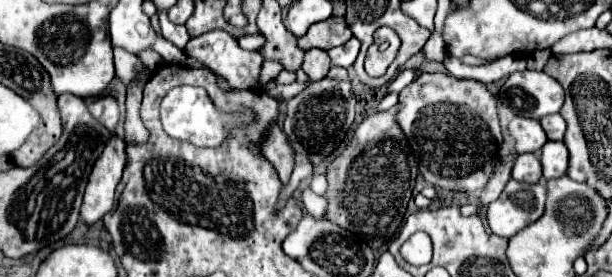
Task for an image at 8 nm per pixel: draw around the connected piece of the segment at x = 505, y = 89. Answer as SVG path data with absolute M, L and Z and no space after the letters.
M521 71L509 75L499 89L499 99L519 117L541 119L559 113L563 107L563 87L543 71Z

